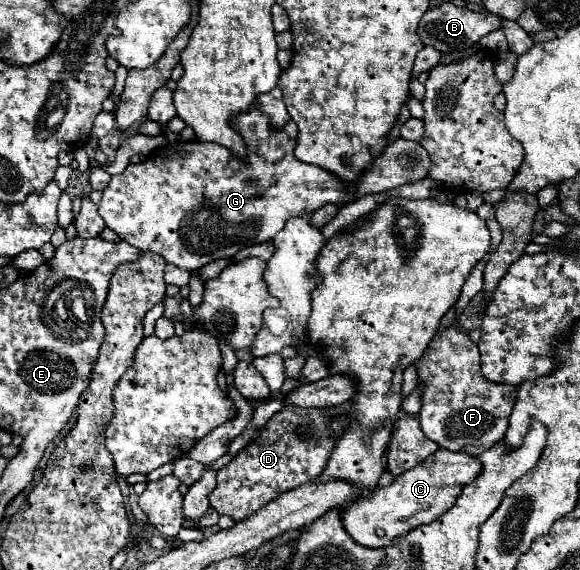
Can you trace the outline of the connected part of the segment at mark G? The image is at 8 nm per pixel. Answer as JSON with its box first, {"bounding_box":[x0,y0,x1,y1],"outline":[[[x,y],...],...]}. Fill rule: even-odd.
{"bounding_box":[100,87,428,271],"outline":[[[276,87],[264,95],[258,95],[252,107],[244,113],[232,117],[232,127],[242,135],[246,143],[246,157],[238,159],[230,149],[216,143],[198,143],[198,141],[180,141],[156,149],[144,161],[128,165],[122,175],[114,175],[104,189],[100,203],[100,215],[104,223],[130,245],[162,255],[168,263],[174,263],[180,269],[196,271],[202,265],[216,259],[232,259],[240,249],[256,243],[270,241],[278,231],[284,229],[286,221],[292,217],[314,213],[326,203],[346,205],[362,195],[380,193],[396,189],[404,183],[414,183],[426,177],[428,173],[428,153],[416,141],[396,139],[386,147],[386,151],[372,163],[368,171],[362,173],[358,181],[358,191],[354,195],[346,193],[344,183],[336,175],[316,167],[306,165],[294,157],[296,139],[290,139],[284,133],[284,125],[290,121],[286,105],[282,101],[282,91]]]}

